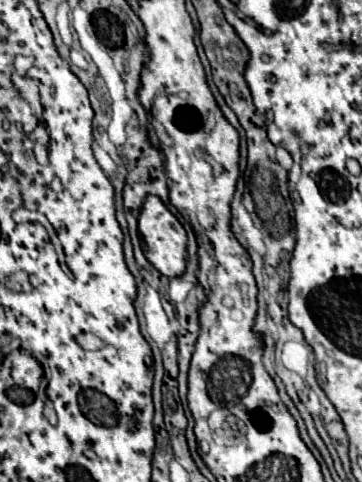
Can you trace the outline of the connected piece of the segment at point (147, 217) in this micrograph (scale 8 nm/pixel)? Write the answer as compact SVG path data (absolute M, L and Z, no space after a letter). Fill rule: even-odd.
M146 196L144 204L140 208L138 214L138 232L142 238L142 248L144 248L144 256L146 260L164 276L174 278L180 276L186 268L186 232L182 228L182 224L178 222L178 218L168 212L168 208L162 204L162 200L158 196Z

